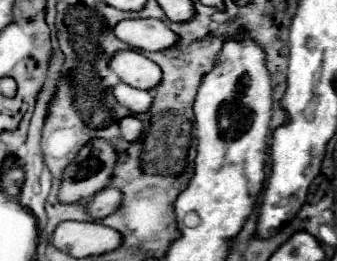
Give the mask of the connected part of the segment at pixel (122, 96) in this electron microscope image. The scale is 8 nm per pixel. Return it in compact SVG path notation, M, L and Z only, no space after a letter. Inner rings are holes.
M118 83L114 87L114 95L116 95L118 103L124 105L126 109L130 109L132 113L146 113L152 107L152 101L154 101L148 91L134 89L134 87L124 85L124 83Z

